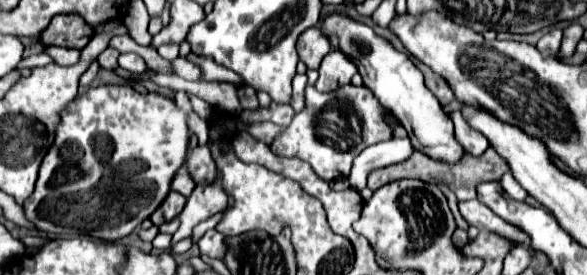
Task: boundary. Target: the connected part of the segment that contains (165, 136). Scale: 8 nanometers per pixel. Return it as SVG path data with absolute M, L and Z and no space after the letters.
M95 86L77 96L55 128L51 150L47 150L41 166L35 192L27 198L23 210L27 220L57 238L93 236L105 242L115 242L129 236L145 218L149 218L171 190L171 180L183 166L189 150L187 114L179 110L173 98L147 92L139 94L131 86Z

